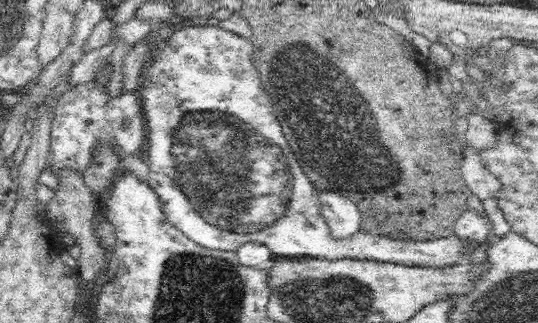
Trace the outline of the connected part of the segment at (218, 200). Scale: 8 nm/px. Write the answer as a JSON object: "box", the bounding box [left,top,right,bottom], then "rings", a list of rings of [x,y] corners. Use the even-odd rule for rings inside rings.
{"box":[138,25,468,268],"rings":[[[196,25],[184,26],[180,30],[176,30],[169,38],[165,47],[153,53],[149,65],[145,72],[144,84],[142,84],[138,94],[141,95],[143,111],[147,120],[147,138],[148,147],[145,148],[145,160],[148,164],[148,185],[156,191],[160,197],[160,207],[164,211],[164,215],[172,225],[182,231],[190,240],[209,249],[220,249],[221,251],[237,251],[243,244],[251,242],[259,242],[265,244],[274,254],[282,256],[304,256],[304,257],[320,257],[330,261],[337,259],[368,259],[370,261],[394,263],[408,267],[433,267],[445,268],[453,266],[463,259],[466,260],[466,246],[468,241],[460,239],[456,233],[450,236],[426,241],[407,240],[406,238],[392,238],[386,235],[374,235],[368,231],[358,230],[349,237],[336,239],[330,233],[330,227],[326,224],[324,217],[321,215],[321,203],[314,190],[315,186],[308,180],[308,176],[302,172],[302,168],[296,162],[296,156],[292,154],[292,148],[286,142],[286,136],[280,128],[278,116],[274,112],[274,106],[270,102],[270,98],[266,96],[266,92],[262,90],[258,71],[252,66],[251,61],[253,55],[253,46],[250,38],[242,37],[238,34],[226,31],[221,27]]]}

